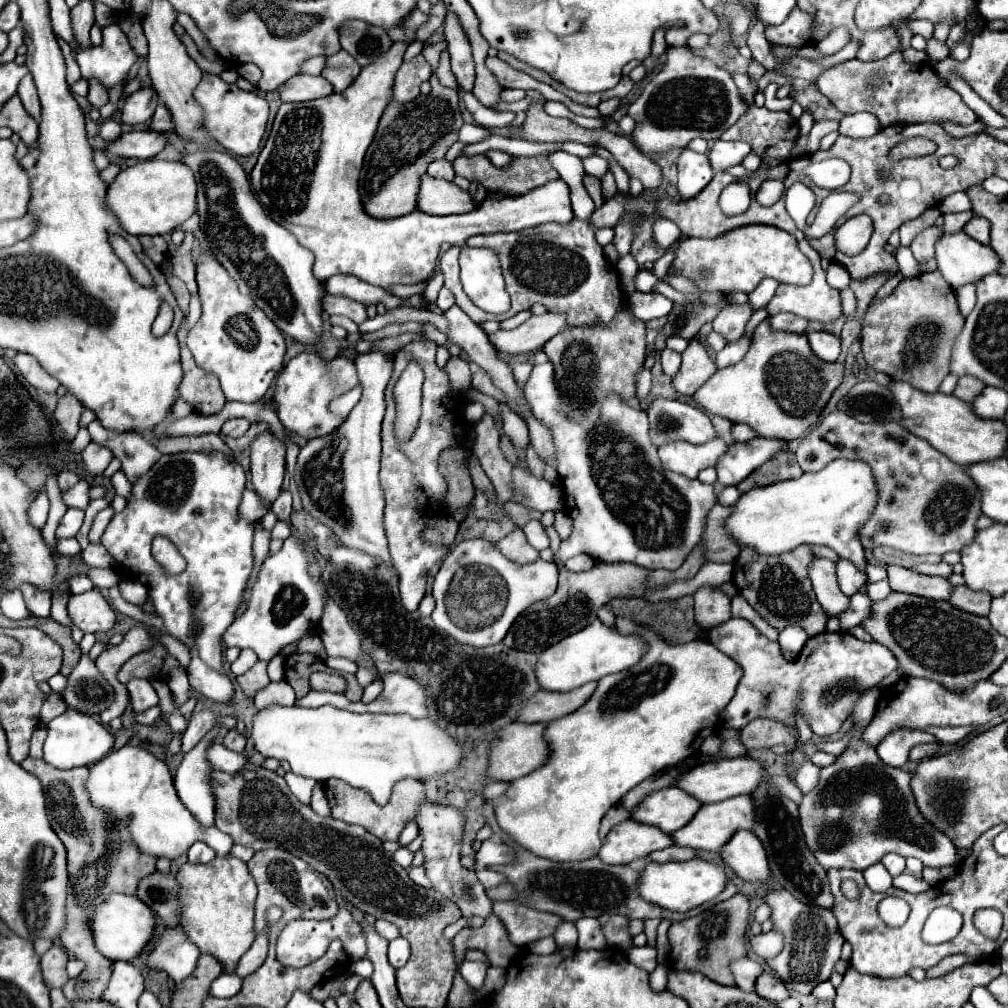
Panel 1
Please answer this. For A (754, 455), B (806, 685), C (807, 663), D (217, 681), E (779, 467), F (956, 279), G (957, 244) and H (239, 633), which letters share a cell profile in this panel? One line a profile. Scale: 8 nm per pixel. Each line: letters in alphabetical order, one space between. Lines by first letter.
A
B C
D
E
F G
H

